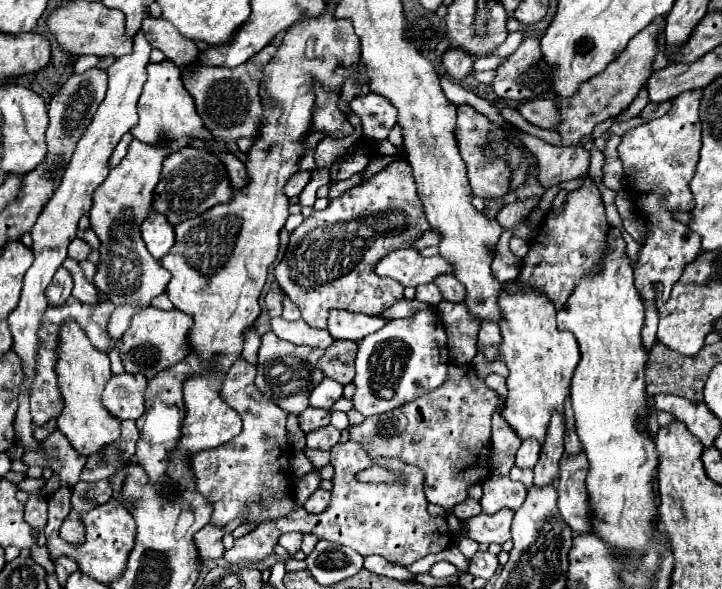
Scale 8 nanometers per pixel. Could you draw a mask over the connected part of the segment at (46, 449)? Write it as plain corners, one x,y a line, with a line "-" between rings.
56,430
54,434
50,434
50,438
42,442
40,452
26,452
22,456
22,462
28,468
30,466
40,466
40,468
50,466
54,472
62,476
62,486
72,488
78,482
78,476
86,464
86,456
80,456
70,446
66,436

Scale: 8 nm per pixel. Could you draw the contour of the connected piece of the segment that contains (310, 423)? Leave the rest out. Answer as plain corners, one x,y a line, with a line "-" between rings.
306,408
300,416
298,416
300,428
302,432
310,432
316,430
320,426
330,424
330,410
322,410
322,408

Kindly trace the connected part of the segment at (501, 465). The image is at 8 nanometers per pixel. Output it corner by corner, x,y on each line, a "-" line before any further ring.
503,404
492,414
492,456
490,456
490,474
508,476
514,466
516,450
520,448
520,438
514,436
514,430
502,420

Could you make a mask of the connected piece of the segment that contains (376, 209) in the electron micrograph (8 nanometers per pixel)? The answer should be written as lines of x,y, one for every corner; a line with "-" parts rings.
396,160
386,166
382,172
374,174
368,182
358,184
346,190
340,198
332,200
328,208
314,210
310,218
306,218
292,234
286,248
282,262
274,268
274,278
282,292
300,308
302,320
312,328
326,328
328,310
350,310
362,312
370,316
378,316
382,310
398,302
402,296
404,286
390,278
380,278
374,272
374,264
386,254
396,248
408,248
412,240
416,240
422,232
430,230
426,222
422,202
416,194
414,178
410,176
410,168
406,160

